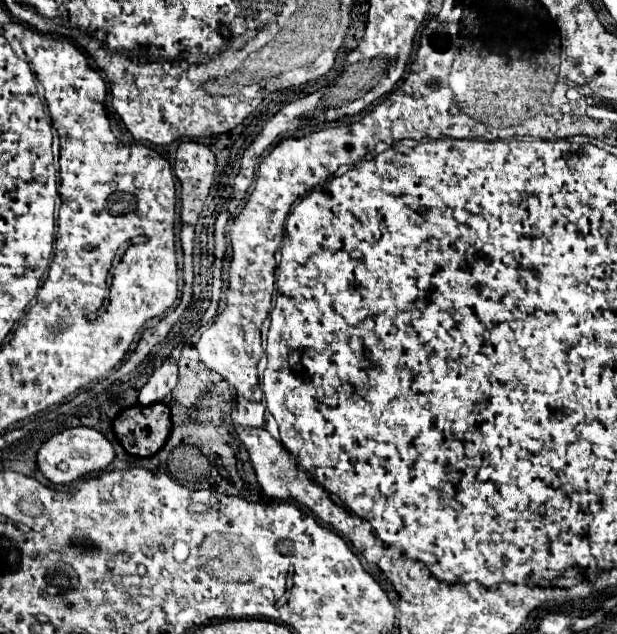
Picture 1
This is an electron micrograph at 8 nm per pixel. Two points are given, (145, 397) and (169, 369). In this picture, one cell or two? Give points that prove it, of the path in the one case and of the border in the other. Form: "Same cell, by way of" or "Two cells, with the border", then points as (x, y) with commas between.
Same cell, by way of (150, 389)

